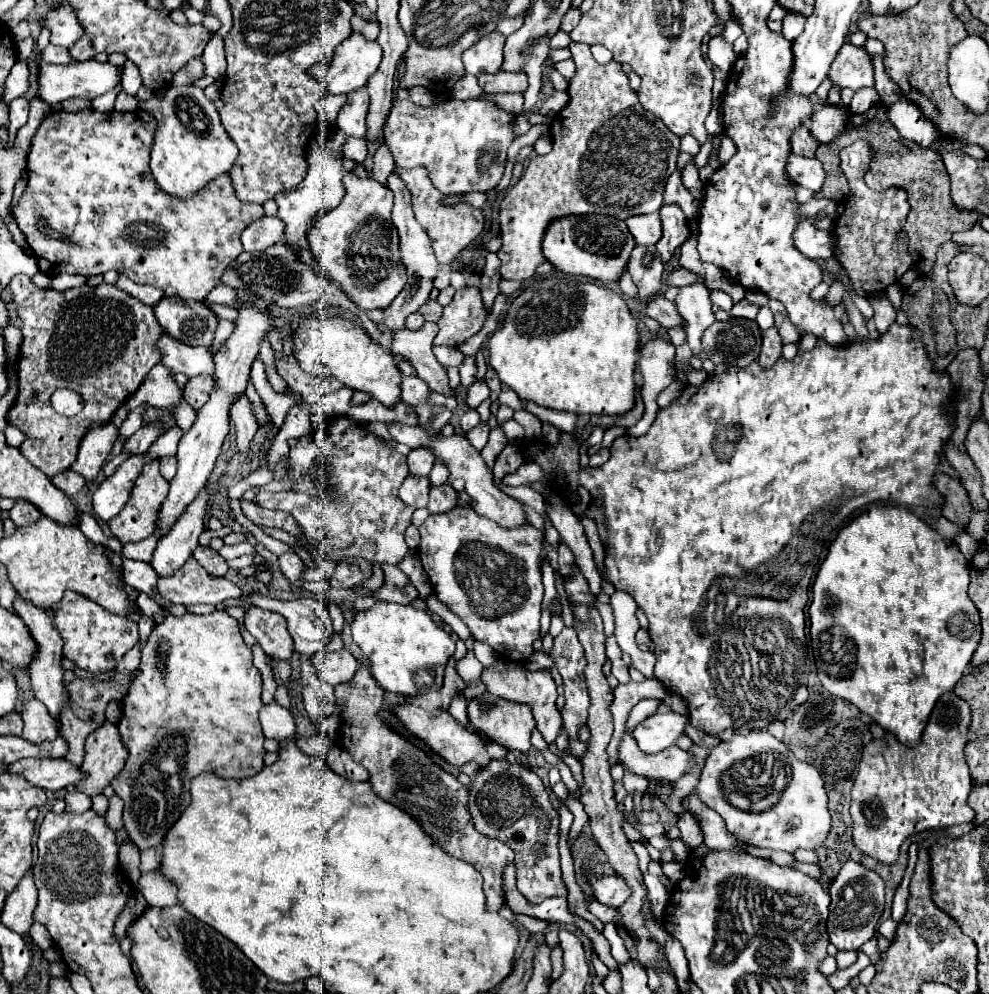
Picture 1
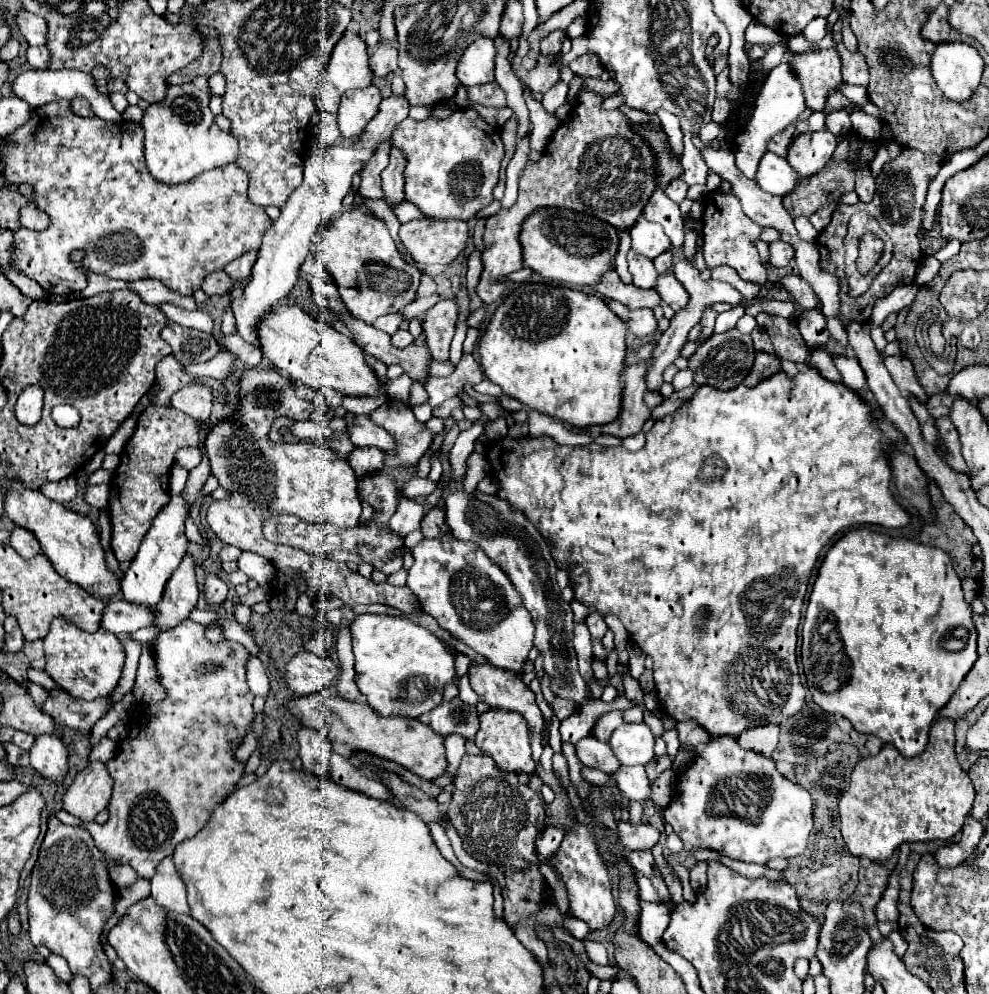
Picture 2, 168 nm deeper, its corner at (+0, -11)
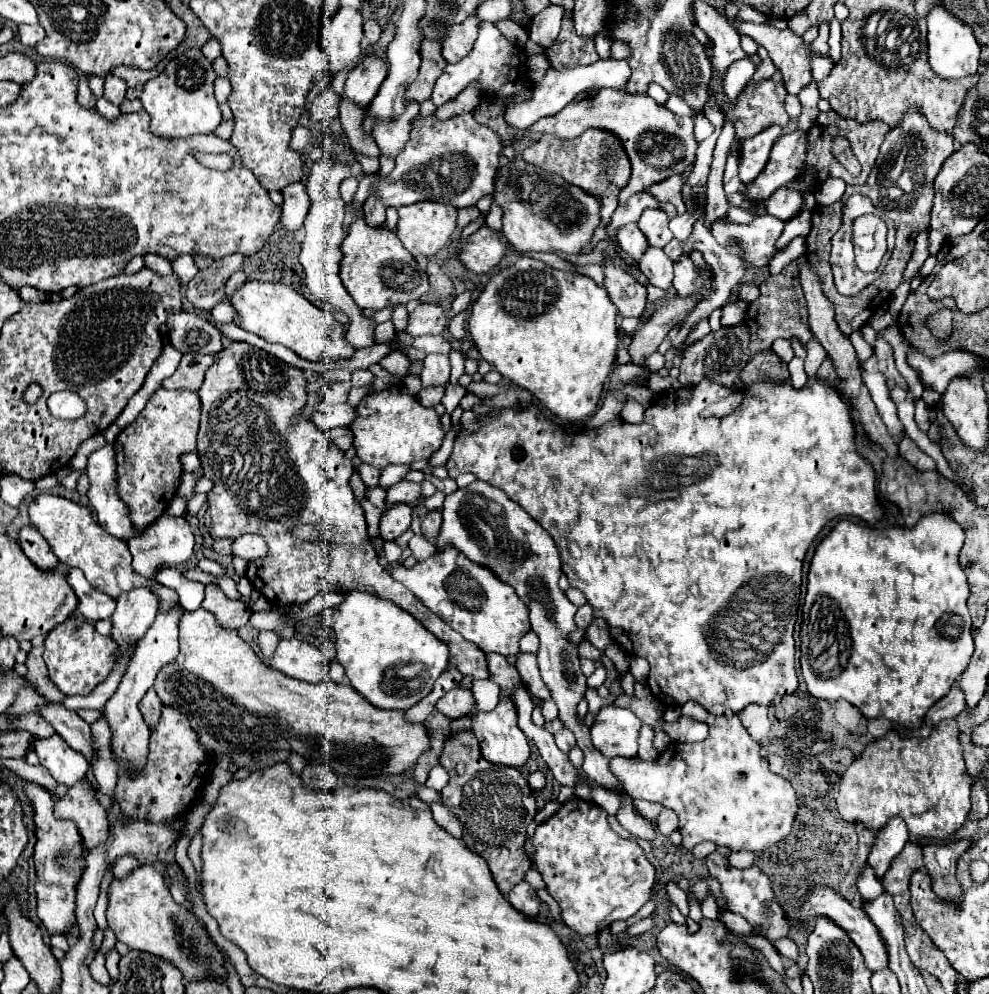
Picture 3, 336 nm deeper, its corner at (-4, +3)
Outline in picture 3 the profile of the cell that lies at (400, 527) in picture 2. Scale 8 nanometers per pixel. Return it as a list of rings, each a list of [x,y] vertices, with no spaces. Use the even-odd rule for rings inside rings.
[[[395,503],[391,509],[381,517],[379,529],[385,541],[397,539],[403,531],[407,531],[411,525],[411,507],[407,503]]]

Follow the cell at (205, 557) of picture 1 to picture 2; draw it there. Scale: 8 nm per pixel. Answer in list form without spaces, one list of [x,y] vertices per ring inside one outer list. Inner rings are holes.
[[[207,575],[207,579],[205,579],[205,597],[207,597],[209,607],[223,605],[223,601],[227,597],[227,585],[217,575]]]

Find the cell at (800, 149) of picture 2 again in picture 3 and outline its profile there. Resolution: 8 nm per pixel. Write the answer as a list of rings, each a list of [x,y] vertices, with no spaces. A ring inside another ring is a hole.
[[[797,129],[793,133],[781,135],[771,149],[771,157],[765,171],[753,183],[747,185],[745,195],[753,201],[765,201],[779,187],[797,179],[801,175],[801,169],[805,167],[807,149],[809,131]]]

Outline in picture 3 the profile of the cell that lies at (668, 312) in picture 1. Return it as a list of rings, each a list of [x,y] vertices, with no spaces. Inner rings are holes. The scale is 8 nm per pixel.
[[[607,263],[605,267],[605,289],[609,291],[611,301],[623,317],[637,317],[645,311],[647,289],[627,275],[621,267]]]

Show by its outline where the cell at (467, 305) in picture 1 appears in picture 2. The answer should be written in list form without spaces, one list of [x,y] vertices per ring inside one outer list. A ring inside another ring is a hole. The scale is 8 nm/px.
[[[443,299],[425,313],[421,325],[425,333],[425,345],[429,347],[433,359],[439,359],[439,361],[449,359],[449,343],[453,339],[455,323],[457,323],[455,301]]]

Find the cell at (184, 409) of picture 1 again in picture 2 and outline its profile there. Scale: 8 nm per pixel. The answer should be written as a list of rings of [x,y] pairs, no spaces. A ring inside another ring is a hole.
[[[181,449],[177,451],[177,459],[175,463],[187,471],[191,471],[193,467],[197,467],[201,463],[201,453],[197,449]]]

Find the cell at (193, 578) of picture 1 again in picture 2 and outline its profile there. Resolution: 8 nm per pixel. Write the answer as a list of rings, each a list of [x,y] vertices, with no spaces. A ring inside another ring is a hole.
[[[113,599],[105,605],[101,627],[117,637],[129,635],[141,627],[149,627],[153,623],[153,611],[145,611],[145,607],[133,607],[133,603],[125,603],[123,599]]]

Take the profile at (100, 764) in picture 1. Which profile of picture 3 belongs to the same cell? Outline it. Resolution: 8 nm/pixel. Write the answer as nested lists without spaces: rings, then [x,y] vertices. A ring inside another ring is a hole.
[[[87,779],[69,787],[67,795],[55,803],[55,815],[59,819],[73,819],[79,827],[87,849],[103,843],[109,835],[107,811],[95,797],[95,787]]]

